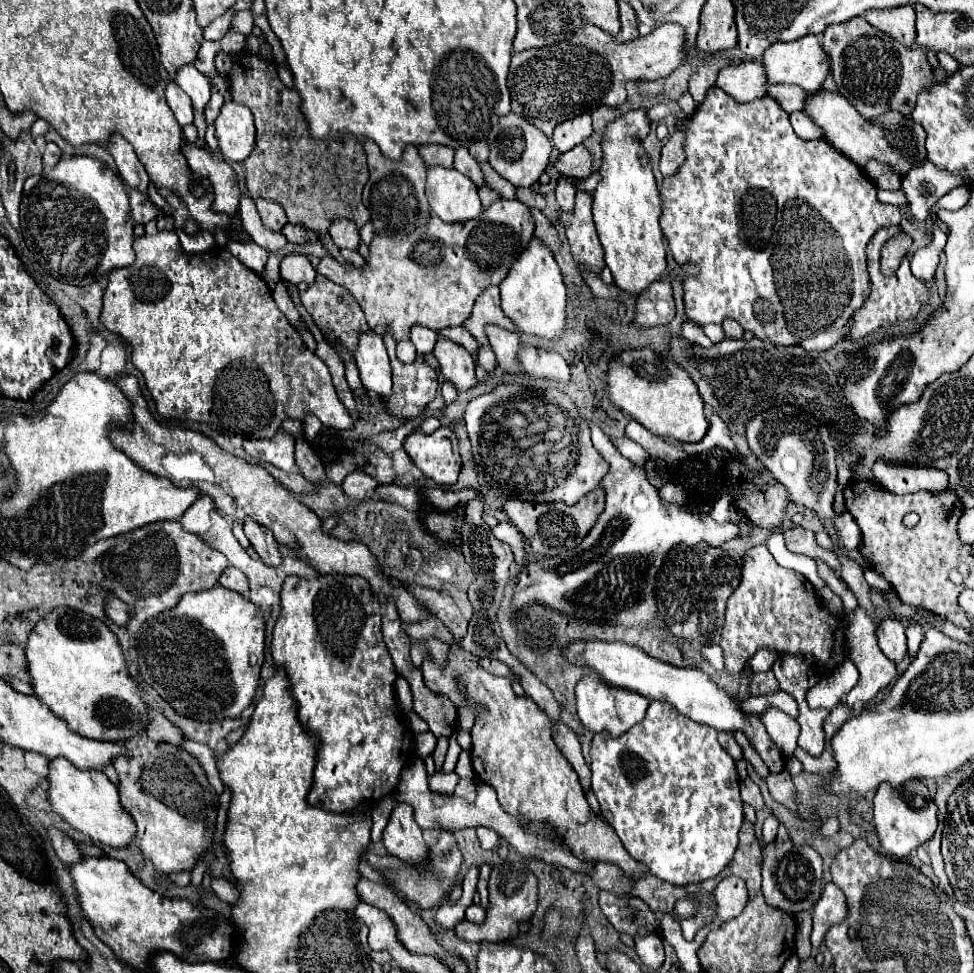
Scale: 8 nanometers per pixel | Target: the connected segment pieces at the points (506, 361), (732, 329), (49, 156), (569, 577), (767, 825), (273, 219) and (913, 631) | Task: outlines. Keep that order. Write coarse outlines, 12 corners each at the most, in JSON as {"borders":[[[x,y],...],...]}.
{"borders":[[[488,327],[500,369],[524,375],[518,359],[520,337]],[[724,321],[726,339],[740,339],[744,329],[736,321]],[[48,143],[42,153],[44,167],[54,167],[60,161],[56,143]],[[596,423],[606,509],[580,547],[522,567],[512,609],[658,627],[668,551],[720,547],[712,503],[666,509]],[[770,815],[762,827],[762,843],[772,843],[778,831],[778,819]],[[256,201],[264,227],[280,233],[288,223],[274,201]],[[908,625],[908,651],[910,657],[918,653],[922,641],[922,627]]]}

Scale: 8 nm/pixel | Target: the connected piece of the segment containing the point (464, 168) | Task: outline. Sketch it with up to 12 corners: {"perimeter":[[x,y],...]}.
{"perimeter":[[466,147],[456,149],[454,169],[466,175],[476,187],[486,177]]}

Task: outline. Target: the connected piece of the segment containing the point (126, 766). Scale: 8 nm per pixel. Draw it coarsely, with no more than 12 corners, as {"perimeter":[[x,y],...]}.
{"perimeter":[[124,741],[112,761],[158,873],[214,845],[216,793],[188,751]]}

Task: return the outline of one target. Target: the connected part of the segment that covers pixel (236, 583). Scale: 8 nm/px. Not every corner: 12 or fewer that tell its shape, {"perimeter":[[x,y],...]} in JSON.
{"perimeter":[[234,567],[224,569],[222,587],[248,595],[248,579]]}

